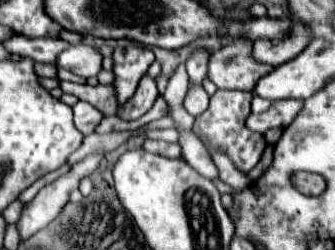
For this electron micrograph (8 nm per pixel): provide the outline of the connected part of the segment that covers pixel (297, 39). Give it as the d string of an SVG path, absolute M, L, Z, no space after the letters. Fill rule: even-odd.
M293 31L293 35L289 39L281 39L281 41L257 41L253 43L253 59L257 63L265 63L271 67L283 65L285 61L291 61L293 57L297 57L301 53L301 49L305 49L305 45L309 43L309 39L303 39L303 31Z

